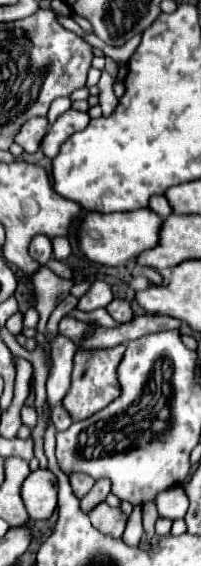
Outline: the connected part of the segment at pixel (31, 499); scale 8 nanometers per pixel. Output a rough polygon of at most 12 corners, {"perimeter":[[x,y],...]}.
{"perimeter":[[50,469],[30,473],[20,489],[32,521],[56,511]]}

